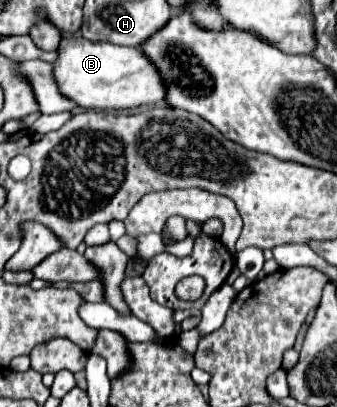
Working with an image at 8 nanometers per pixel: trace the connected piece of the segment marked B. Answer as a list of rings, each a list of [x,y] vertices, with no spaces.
[[[82,37],[60,41],[60,57],[54,63],[58,89],[68,99],[74,99],[84,109],[122,111],[142,105],[160,103],[166,99],[166,83],[158,75],[158,67],[142,55],[140,49],[120,47],[112,43],[92,43]]]

